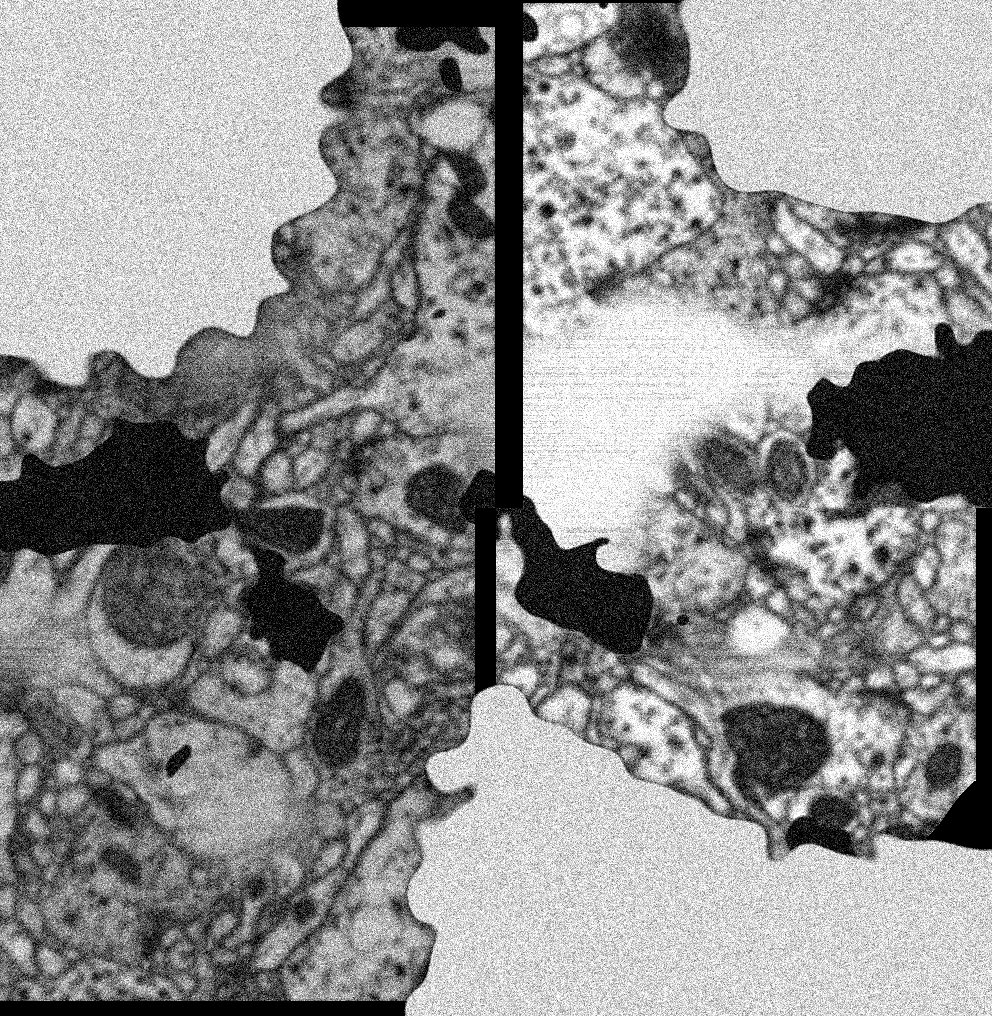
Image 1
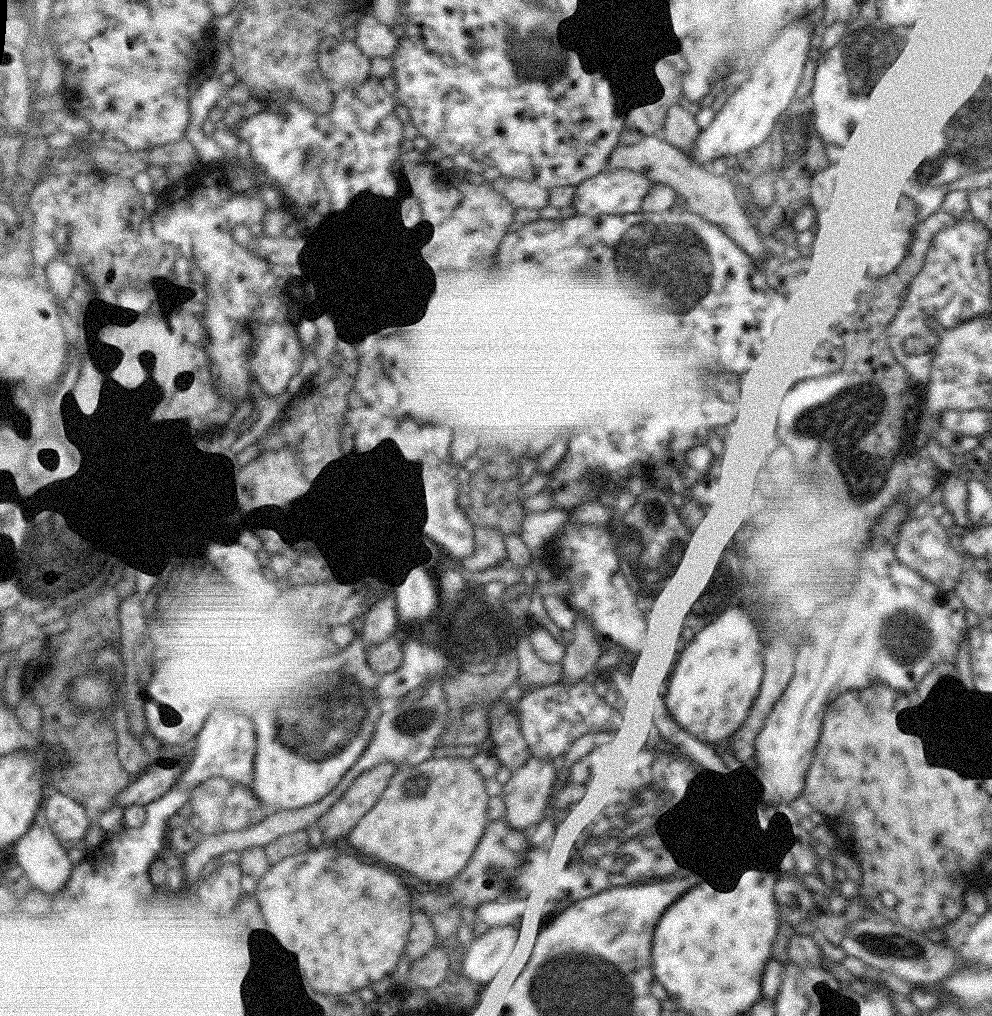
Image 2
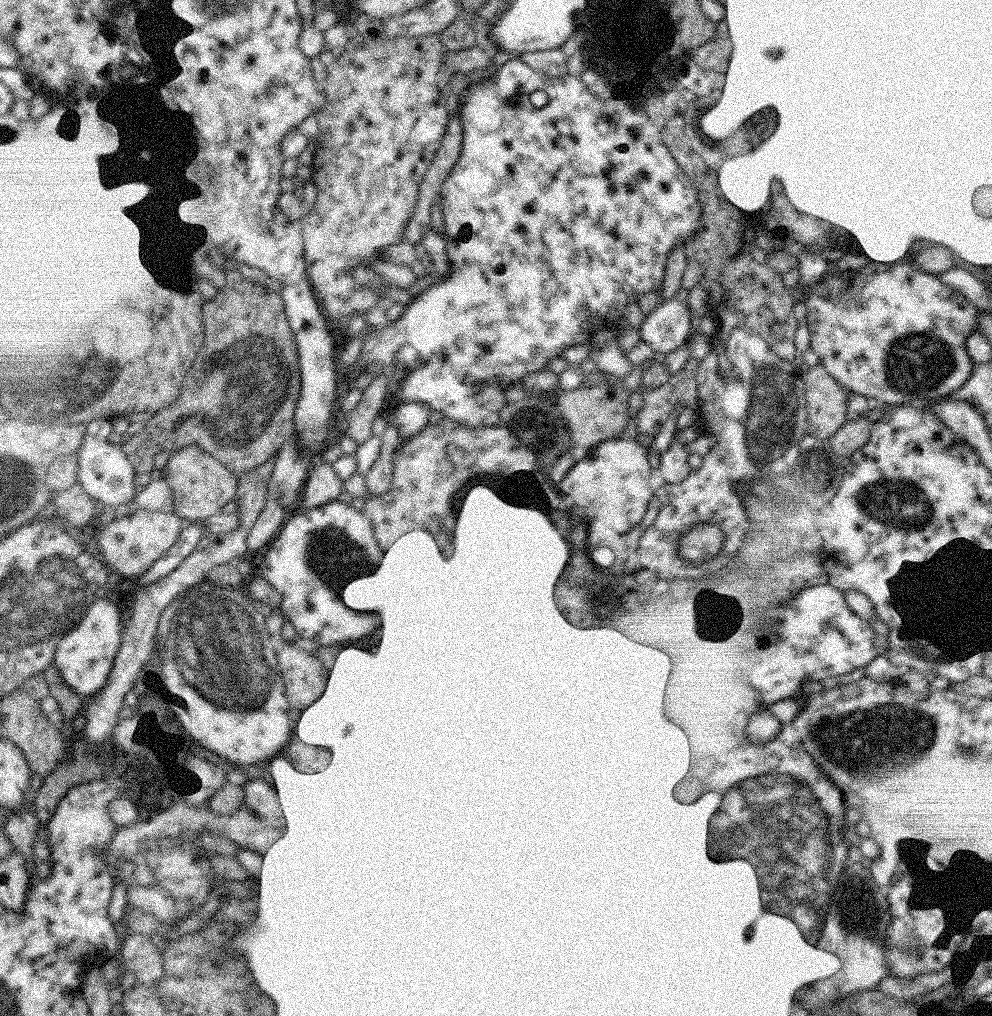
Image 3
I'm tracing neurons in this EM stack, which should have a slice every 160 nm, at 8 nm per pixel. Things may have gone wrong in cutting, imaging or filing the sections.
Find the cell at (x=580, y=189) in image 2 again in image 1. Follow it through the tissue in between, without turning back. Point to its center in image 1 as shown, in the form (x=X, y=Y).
(x=569, y=13)

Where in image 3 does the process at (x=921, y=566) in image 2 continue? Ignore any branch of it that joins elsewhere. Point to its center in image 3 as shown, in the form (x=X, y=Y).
(x=826, y=404)

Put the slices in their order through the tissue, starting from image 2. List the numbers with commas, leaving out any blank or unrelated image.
2, 1, 3

